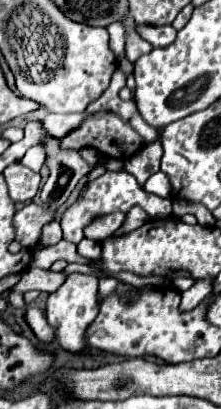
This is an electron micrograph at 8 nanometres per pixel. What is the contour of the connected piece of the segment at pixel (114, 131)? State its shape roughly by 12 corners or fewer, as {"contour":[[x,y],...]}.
{"contour":[[99,112],[61,140],[119,159],[117,144],[143,139],[113,112]]}

